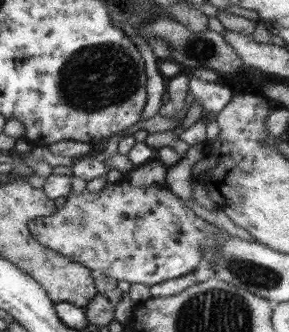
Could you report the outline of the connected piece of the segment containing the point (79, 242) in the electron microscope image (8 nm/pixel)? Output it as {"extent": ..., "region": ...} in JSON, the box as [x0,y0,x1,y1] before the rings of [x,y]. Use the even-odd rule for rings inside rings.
{"extent":[29,178,211,286],"region":[[[123,178],[113,185],[106,185],[97,193],[85,189],[79,195],[72,190],[65,198],[65,204],[59,206],[51,216],[30,220],[29,230],[43,246],[52,248],[92,271],[99,271],[118,281],[126,280],[130,284],[153,286],[195,272],[202,261],[202,246],[211,223],[195,215],[183,203],[183,198],[173,194],[165,184],[133,186]]]}

